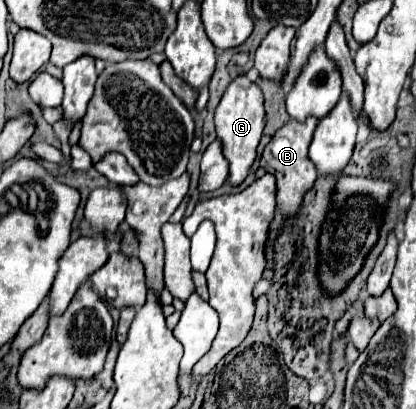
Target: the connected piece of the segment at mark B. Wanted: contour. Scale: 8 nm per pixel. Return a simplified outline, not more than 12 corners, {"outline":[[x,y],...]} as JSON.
{"outline":[[316,117],[288,121],[260,167],[276,177],[278,205],[294,215],[316,181],[308,145]]}

